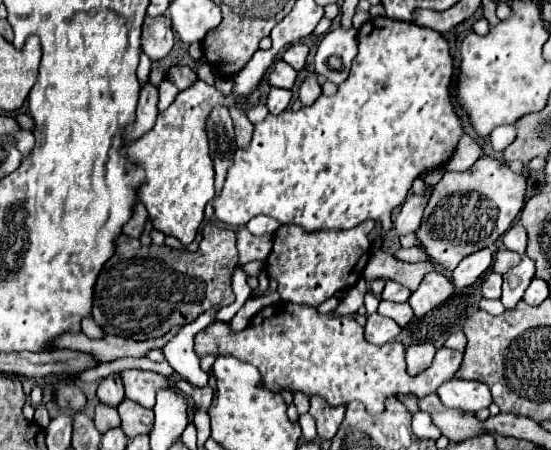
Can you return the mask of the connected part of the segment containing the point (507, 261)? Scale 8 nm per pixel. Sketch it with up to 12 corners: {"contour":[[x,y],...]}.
{"contour":[[501,247],[495,253],[493,271],[499,275],[519,265],[521,255]]}

